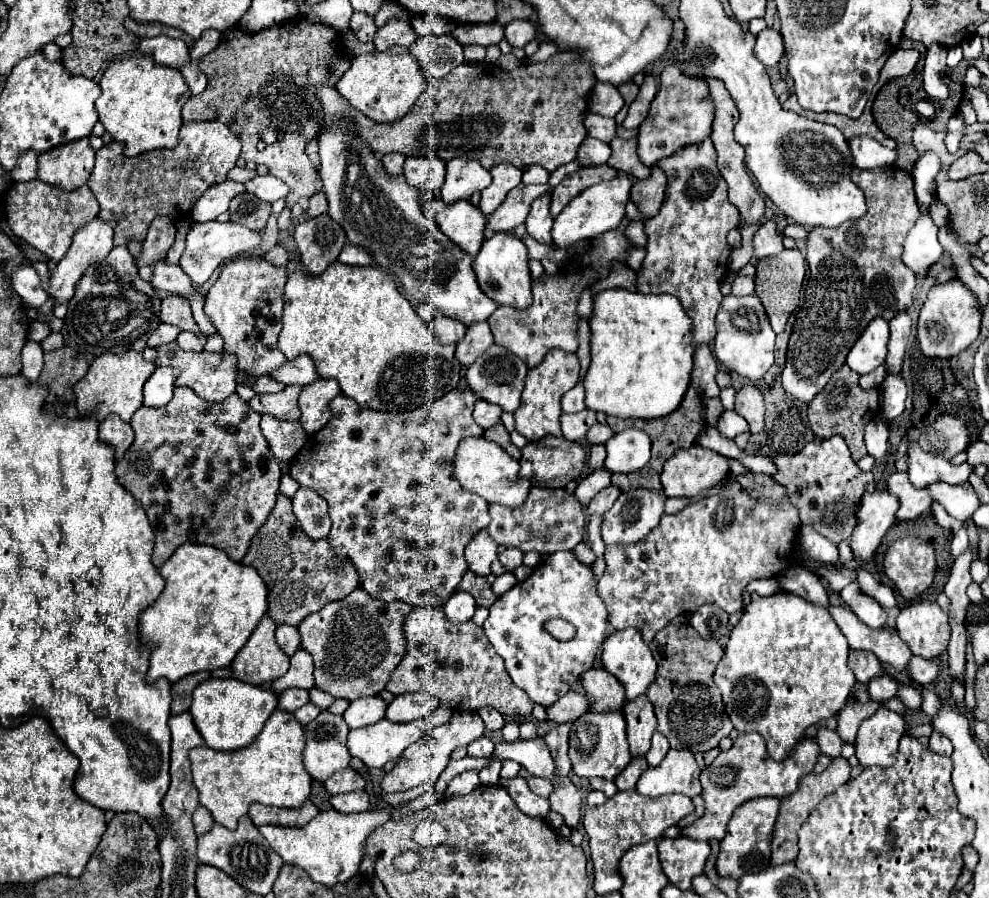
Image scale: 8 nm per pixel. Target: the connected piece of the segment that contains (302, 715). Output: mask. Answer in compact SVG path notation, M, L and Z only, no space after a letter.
M305 703L303 707L299 707L297 711L295 711L295 717L297 717L297 721L301 723L301 725L307 725L307 723L311 723L313 719L315 719L315 715L319 715L319 707L315 705L315 703Z

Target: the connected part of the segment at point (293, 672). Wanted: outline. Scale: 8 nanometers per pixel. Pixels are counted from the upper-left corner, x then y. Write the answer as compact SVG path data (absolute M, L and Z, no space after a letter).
M299 649L293 657L291 657L291 667L289 671L275 679L271 683L271 689L275 693L281 693L289 687L301 687L301 689L311 689L315 685L313 681L313 657L311 653L307 653L305 649Z

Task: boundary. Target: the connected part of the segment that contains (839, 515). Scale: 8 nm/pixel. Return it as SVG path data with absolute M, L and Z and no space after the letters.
M841 435L829 439L813 439L795 455L773 457L777 467L773 481L785 487L789 501L799 509L803 525L811 525L833 545L847 541L857 525L857 511L865 491L875 491L873 473L865 473L851 459L849 447Z

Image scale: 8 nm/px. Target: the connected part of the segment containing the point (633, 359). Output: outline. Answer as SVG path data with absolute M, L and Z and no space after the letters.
M607 289L603 293L599 293L593 301L593 319L591 319L591 367L583 379L587 397L585 397L585 405L589 409L595 411L603 411L607 415L615 415L615 417L633 417L633 419L655 419L655 417L663 417L673 413L683 397L685 391L689 387L689 379L691 379L691 369L693 369L693 353L695 353L695 343L693 343L693 325L691 325L691 317L685 313L683 305L673 297L673 295L643 295L643 293L633 293L627 289Z

